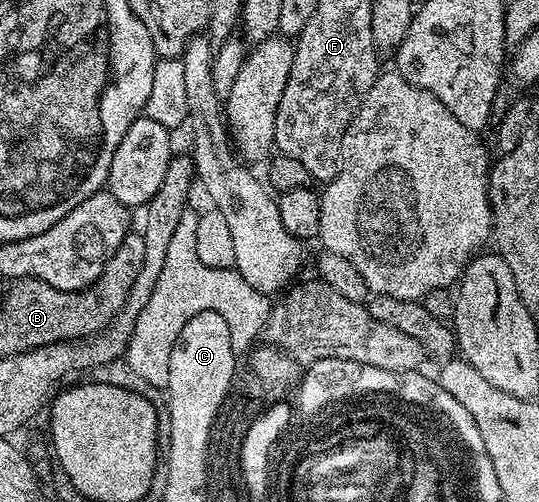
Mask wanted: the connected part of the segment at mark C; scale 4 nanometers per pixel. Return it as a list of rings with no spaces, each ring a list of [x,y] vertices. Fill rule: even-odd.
[[[198,312],[178,332],[174,348],[170,352],[170,384],[166,391],[168,397],[168,426],[173,424],[192,424],[192,422],[210,422],[220,394],[228,384],[228,375],[232,371],[232,353],[228,350],[230,328],[222,314],[218,312]]]

